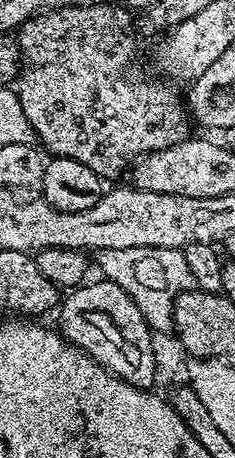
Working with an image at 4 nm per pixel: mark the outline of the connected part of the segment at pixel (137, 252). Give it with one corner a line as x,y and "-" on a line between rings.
135,246
127,250
96,249
100,275
127,290
127,294
139,306
143,318
154,333
173,332
173,303
175,298
193,284
191,270
187,270
187,258
179,248
152,248

